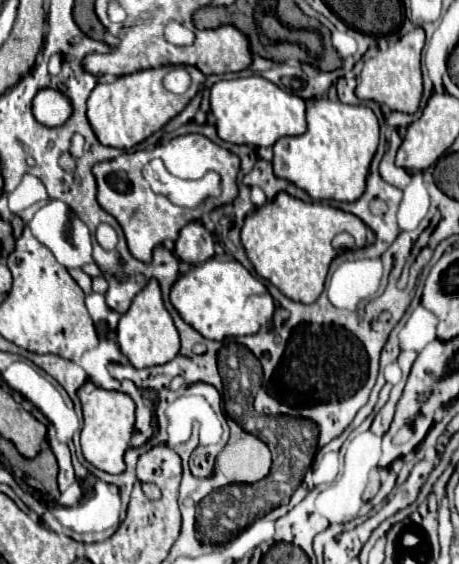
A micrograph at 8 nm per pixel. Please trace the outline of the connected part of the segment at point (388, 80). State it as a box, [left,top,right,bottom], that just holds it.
[355,28,425,114]

